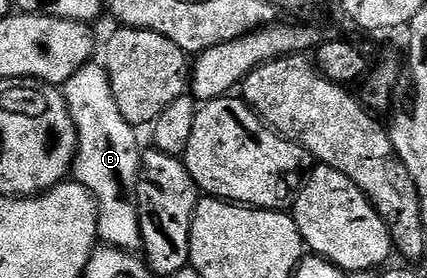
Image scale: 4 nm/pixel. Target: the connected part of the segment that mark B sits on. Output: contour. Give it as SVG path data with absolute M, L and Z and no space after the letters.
M95 61L86 63L61 87L63 99L67 102L79 138L79 148L75 151L73 164L73 179L95 199L95 206L99 209L99 239L106 246L135 253L143 245L137 202L141 178L141 146L139 147L139 139L135 136L138 135L136 128L132 127L129 121L125 121L125 117L121 117L121 109L117 109L117 101L113 97L111 79L107 76L106 66L99 64L98 67L97 63Z

